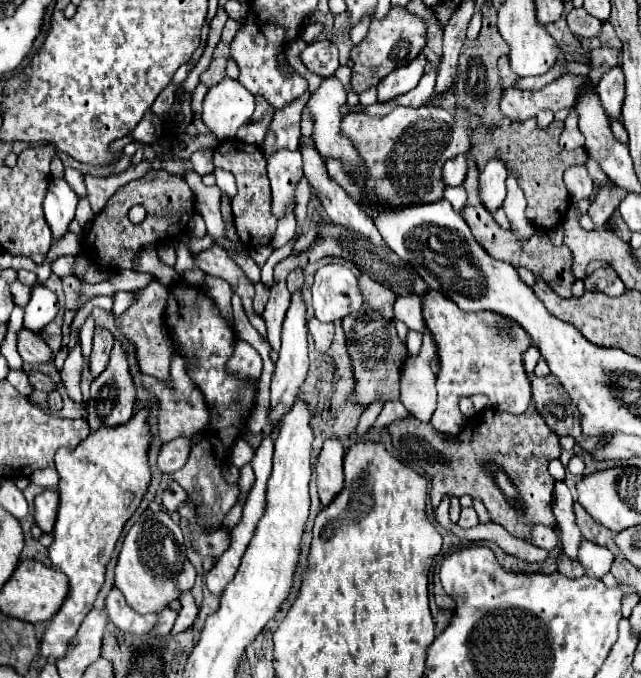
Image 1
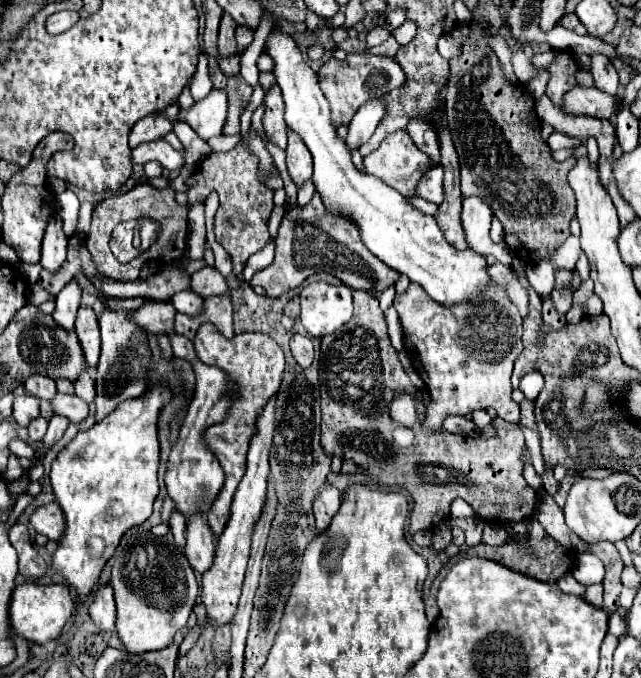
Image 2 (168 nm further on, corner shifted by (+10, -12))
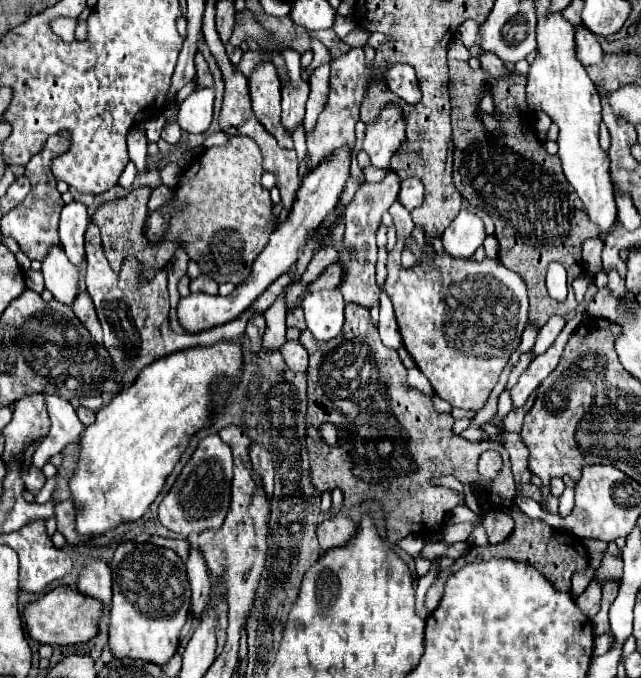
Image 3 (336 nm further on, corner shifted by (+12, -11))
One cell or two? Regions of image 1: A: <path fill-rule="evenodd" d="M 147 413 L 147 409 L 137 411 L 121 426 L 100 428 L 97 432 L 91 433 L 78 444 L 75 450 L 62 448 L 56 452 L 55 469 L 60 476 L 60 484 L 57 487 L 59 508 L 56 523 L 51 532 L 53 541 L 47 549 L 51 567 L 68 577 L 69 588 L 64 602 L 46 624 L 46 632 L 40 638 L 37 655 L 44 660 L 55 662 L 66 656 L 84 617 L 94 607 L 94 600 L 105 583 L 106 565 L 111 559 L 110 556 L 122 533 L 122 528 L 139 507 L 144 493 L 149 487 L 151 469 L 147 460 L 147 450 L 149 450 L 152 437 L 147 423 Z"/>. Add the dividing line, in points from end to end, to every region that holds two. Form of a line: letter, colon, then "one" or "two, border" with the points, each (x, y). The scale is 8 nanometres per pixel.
A: one

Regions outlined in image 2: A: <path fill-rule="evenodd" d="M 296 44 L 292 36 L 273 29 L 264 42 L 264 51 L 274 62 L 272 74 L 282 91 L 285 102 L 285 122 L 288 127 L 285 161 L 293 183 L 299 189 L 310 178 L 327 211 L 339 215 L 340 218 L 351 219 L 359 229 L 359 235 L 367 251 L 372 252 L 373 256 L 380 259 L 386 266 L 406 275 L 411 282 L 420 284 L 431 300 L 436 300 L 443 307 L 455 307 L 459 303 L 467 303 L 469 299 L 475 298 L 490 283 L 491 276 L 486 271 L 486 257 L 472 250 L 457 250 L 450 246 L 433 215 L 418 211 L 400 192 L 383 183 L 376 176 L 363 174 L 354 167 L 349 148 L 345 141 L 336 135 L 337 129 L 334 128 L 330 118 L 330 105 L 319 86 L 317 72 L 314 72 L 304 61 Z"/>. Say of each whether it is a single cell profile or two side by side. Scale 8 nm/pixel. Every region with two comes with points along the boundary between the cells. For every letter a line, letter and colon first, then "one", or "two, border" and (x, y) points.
A: two, border (288, 130), (292, 130), (297, 135), (311, 156), (311, 179)

